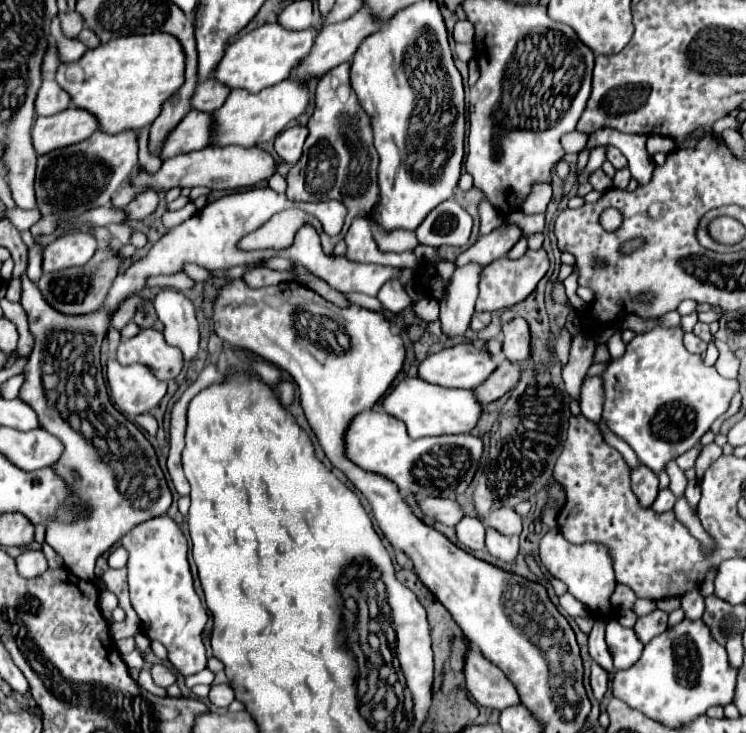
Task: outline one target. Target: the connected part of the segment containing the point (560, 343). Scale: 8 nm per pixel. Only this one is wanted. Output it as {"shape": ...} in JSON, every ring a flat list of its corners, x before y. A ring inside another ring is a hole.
{"shape":[[562,329,560,335,556,337,554,345,556,345,556,355,562,363,562,367,568,363,568,355,570,355,570,343,572,343,572,335,568,333,568,329]]}

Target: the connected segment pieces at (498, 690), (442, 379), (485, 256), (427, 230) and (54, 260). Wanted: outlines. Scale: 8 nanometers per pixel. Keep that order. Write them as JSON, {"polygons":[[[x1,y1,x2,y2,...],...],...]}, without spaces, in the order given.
{"polygons":[[[470,645,464,663,464,679,466,679,466,691,482,707,502,711,506,707,520,703,518,691,504,677,504,673,486,657,482,657,478,649]],[[460,343,428,355,418,365,418,377,426,383,440,387,478,387,492,371,496,363,488,351,472,343]],[[500,225,496,227,490,235,480,237,470,249,466,249,462,255,458,255,458,259,454,261,456,267,466,265,468,261,480,263,482,267,486,267,488,263,504,257,522,237,522,229,518,225]],[[448,199,434,207,418,225,418,243,430,247,466,245,472,229,472,217,454,201]],[[70,231,42,249,42,271,50,273,84,265,90,261,96,247,96,239,90,233]]]}

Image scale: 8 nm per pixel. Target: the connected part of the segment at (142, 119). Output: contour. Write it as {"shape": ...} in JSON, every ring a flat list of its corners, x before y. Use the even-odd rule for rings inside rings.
{"shape":[[150,33,150,35,130,35,116,37,110,43,104,43,96,49,88,49,78,61,66,63,58,69,58,85,70,95,74,107,90,111,98,119,98,129,106,133,122,133,122,131,140,131,150,125,162,103,178,91,184,83,184,51,176,37,168,33]]}

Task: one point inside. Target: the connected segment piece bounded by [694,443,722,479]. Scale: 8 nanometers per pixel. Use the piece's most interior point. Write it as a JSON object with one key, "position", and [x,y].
{"position":[709,453]}

